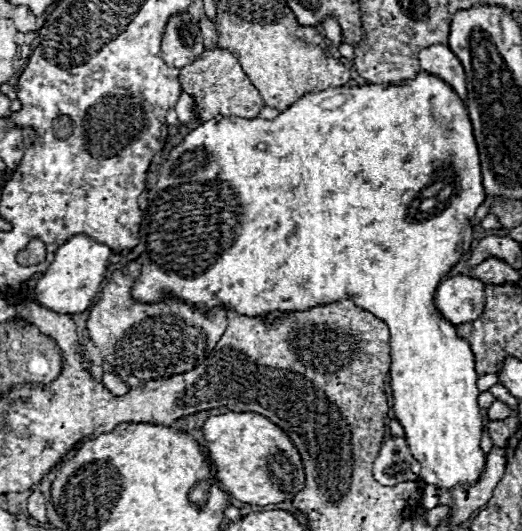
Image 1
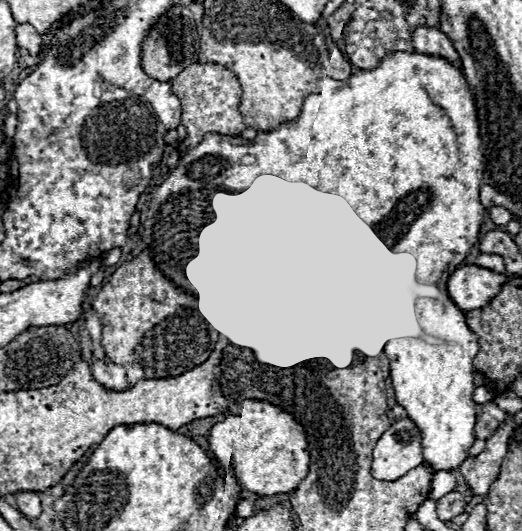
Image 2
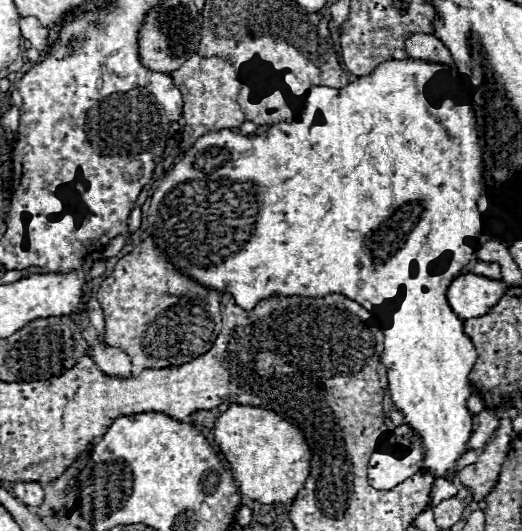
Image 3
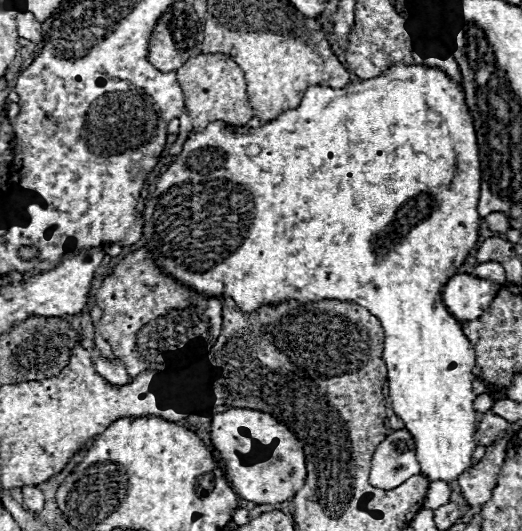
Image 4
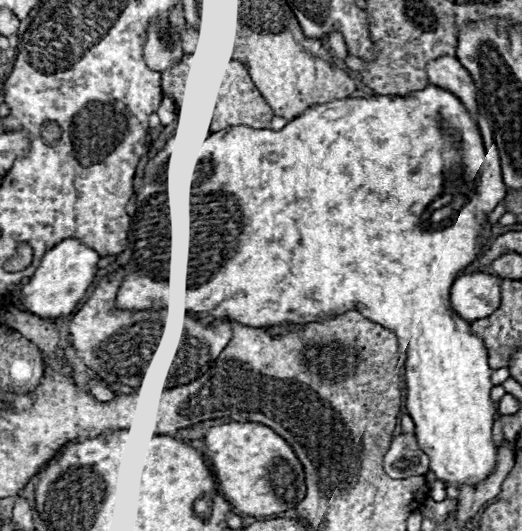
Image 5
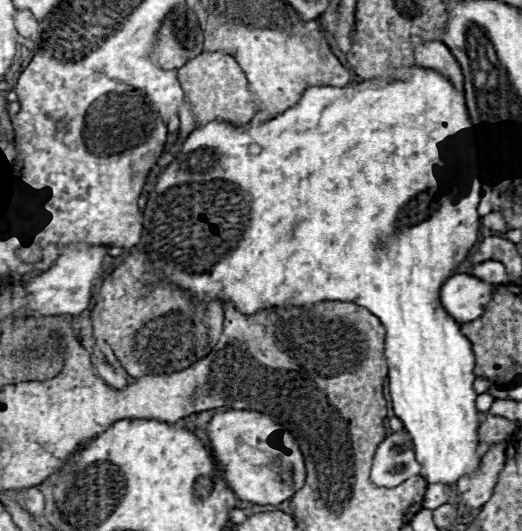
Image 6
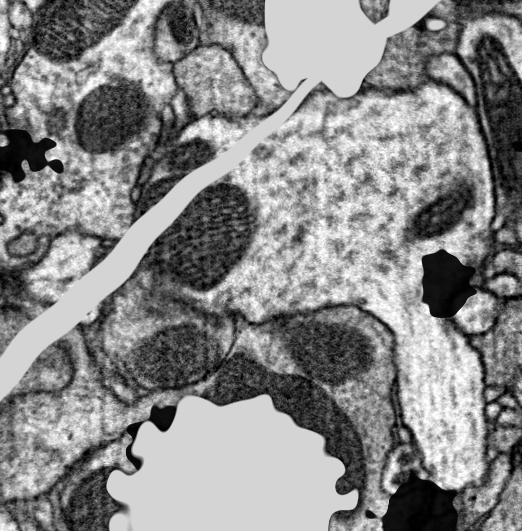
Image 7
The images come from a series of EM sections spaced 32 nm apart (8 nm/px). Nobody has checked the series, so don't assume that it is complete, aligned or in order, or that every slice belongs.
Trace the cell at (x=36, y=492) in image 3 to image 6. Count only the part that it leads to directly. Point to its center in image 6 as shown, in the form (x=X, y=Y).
(x=34, y=498)

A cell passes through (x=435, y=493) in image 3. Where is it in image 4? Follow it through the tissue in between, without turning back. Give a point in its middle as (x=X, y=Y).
(x=439, y=493)

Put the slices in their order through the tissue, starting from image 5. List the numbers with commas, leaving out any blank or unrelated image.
5, 1, 7, 6, 4, 2, 3

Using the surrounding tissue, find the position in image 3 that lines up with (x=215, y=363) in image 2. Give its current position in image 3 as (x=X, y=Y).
(x=217, y=354)

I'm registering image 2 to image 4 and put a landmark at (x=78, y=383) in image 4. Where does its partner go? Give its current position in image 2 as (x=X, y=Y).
(x=76, y=392)

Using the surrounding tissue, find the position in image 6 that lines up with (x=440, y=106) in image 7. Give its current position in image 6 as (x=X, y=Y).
(x=430, y=95)

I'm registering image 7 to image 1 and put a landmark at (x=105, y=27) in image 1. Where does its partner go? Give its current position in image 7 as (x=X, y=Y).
(x=100, y=21)

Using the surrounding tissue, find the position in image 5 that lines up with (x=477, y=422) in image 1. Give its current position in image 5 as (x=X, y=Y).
(x=488, y=416)

